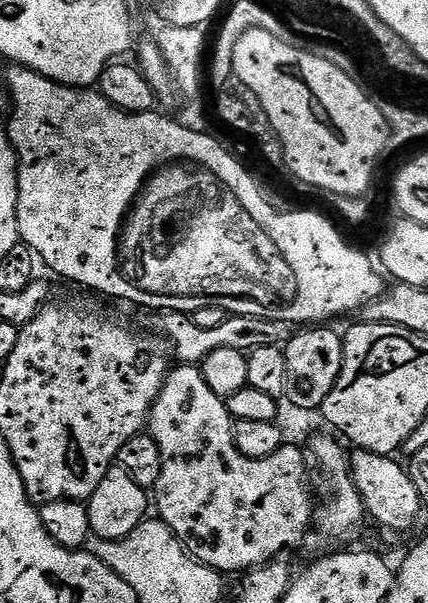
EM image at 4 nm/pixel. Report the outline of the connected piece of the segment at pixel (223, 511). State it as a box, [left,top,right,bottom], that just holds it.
[149,366,317,574]

